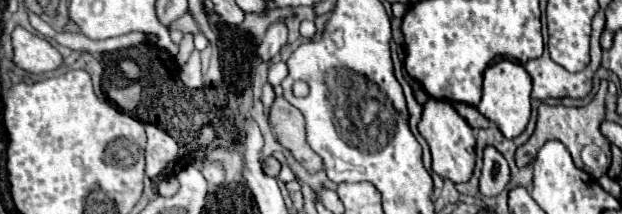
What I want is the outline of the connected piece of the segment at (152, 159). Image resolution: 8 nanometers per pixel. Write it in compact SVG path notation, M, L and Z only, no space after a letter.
M152 123L144 124L147 136L146 144L146 175L152 179L162 173L162 169L176 159L178 143L160 127Z

